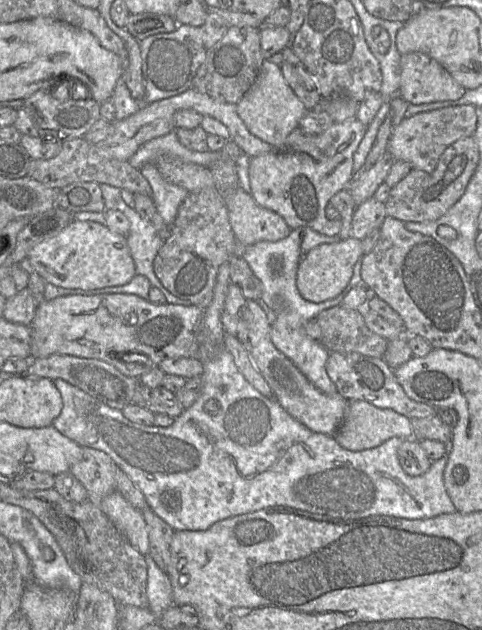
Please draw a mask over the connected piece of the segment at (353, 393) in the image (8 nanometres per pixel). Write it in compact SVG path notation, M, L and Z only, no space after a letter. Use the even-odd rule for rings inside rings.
M330 352L326 370L335 384L338 393L345 399L366 401L383 409L391 409L409 419L427 418L437 414L437 409L412 400L395 377L384 358L362 355L360 353Z

